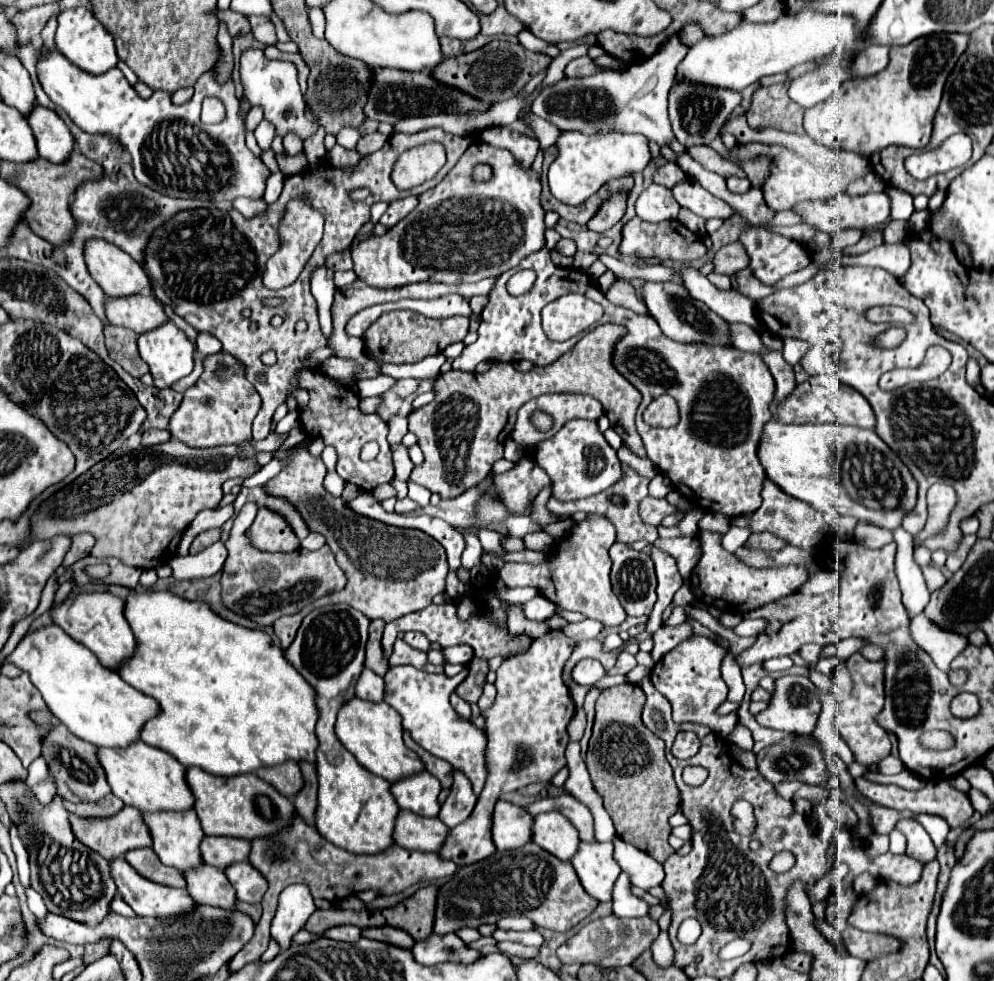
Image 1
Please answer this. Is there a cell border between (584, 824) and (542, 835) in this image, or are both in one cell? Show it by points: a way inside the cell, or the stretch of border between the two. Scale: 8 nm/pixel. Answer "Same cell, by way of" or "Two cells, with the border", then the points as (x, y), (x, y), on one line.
Two cells, with the border (533, 816), (538, 815), (539, 813), (549, 811), (560, 811), (577, 828), (580, 841)

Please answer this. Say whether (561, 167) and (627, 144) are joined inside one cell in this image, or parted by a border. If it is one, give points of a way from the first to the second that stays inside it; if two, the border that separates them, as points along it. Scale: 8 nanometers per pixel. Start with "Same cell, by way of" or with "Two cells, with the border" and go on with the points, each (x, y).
Same cell, by way of (570, 175)

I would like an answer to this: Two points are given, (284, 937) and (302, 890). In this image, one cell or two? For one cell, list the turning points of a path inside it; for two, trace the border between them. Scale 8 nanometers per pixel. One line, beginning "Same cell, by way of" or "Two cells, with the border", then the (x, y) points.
Same cell, by way of (290, 932)

